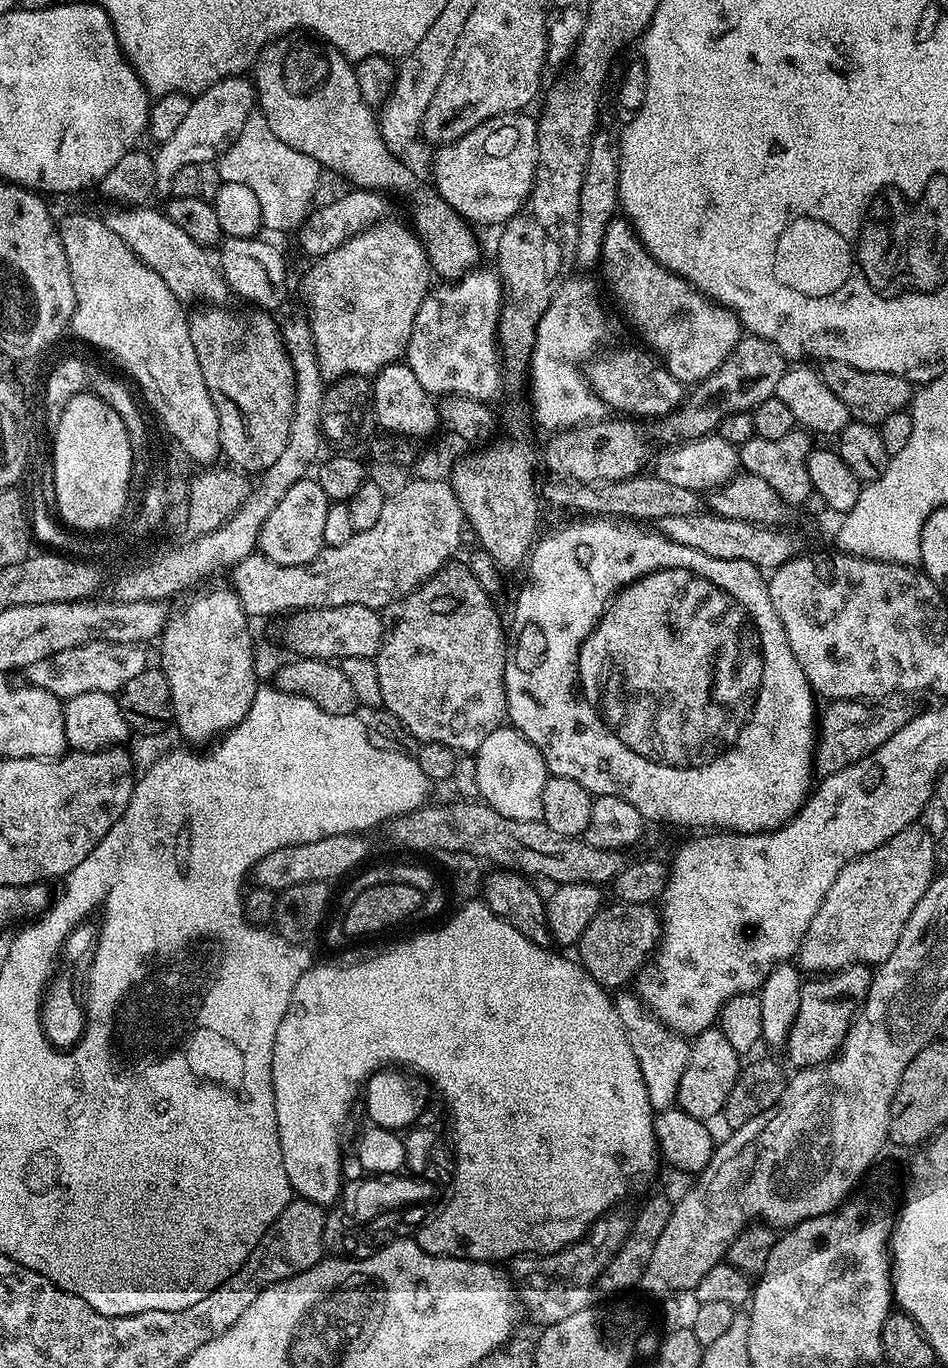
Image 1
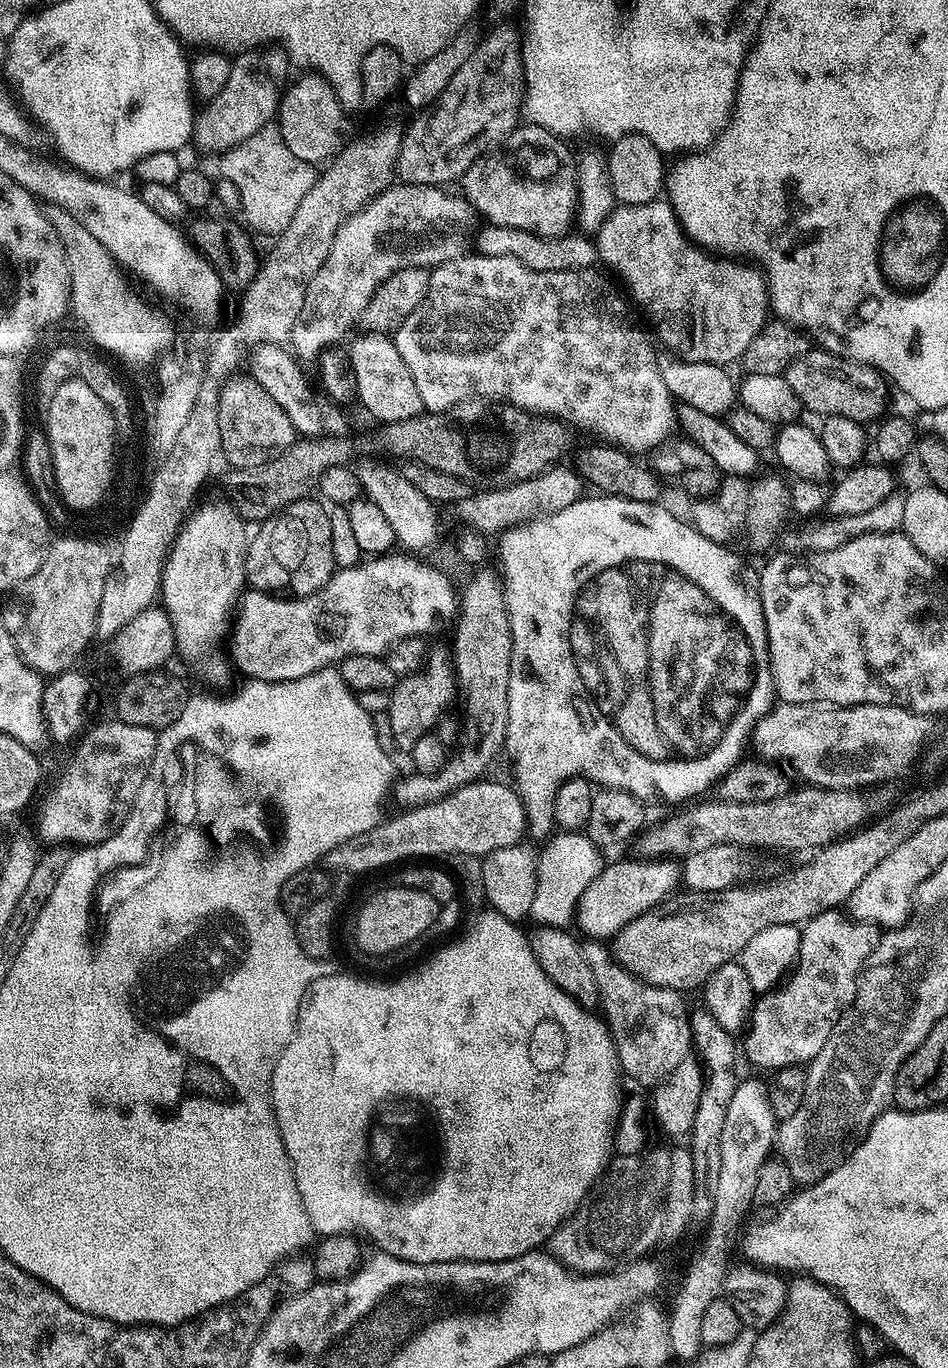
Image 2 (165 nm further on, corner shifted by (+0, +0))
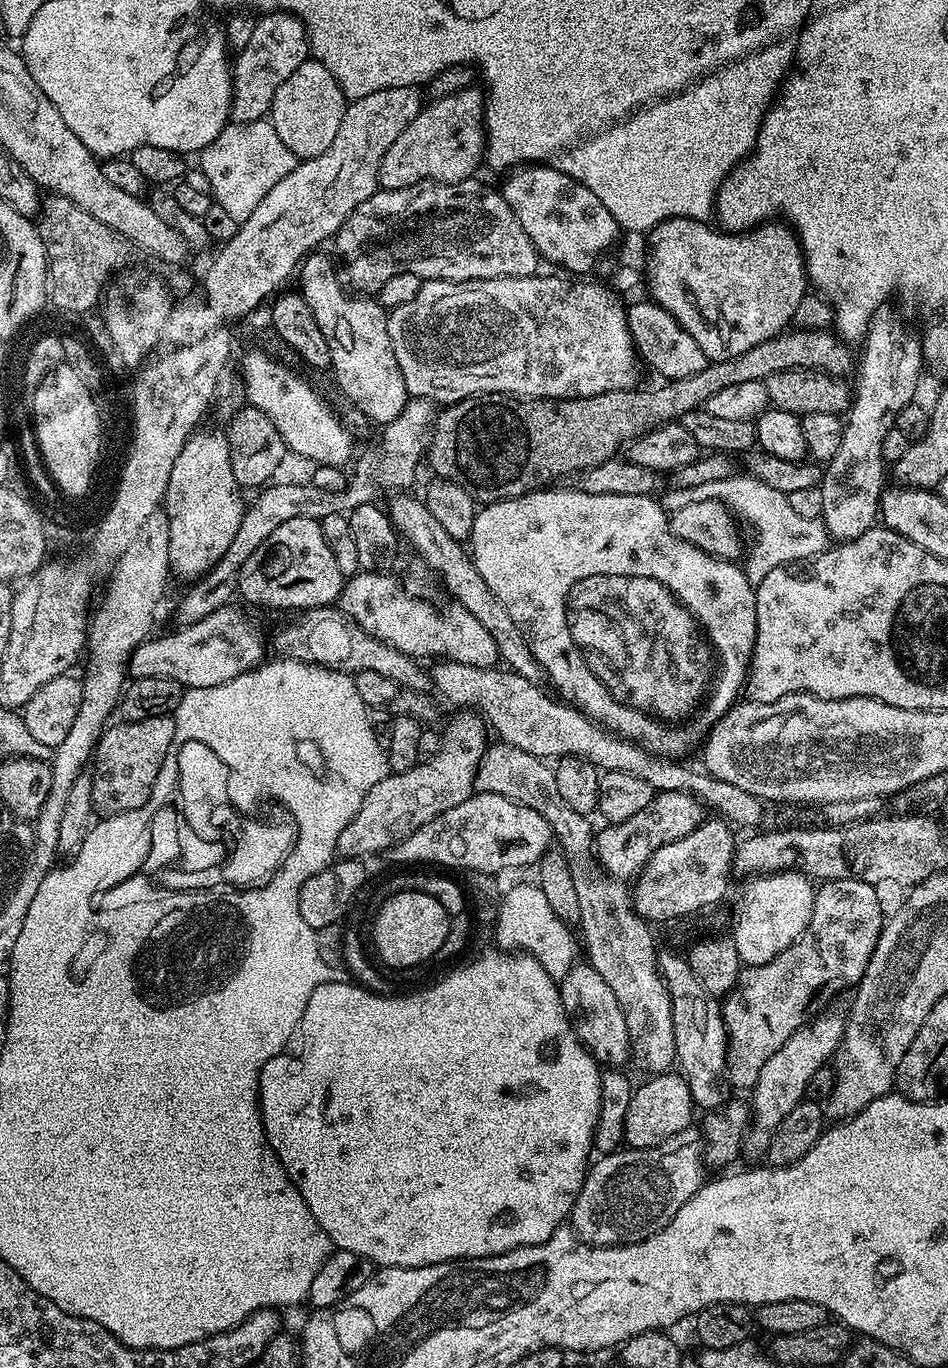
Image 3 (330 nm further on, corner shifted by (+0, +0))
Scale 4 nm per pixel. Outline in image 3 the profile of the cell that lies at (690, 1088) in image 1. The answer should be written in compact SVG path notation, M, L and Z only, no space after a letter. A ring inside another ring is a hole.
M669 1070L647 1077L644 1085L637 1087L630 1098L630 1110L626 1110L624 1144L629 1148L656 1148L666 1140L685 1131L692 1120L694 1105L690 1086L679 1071Z

